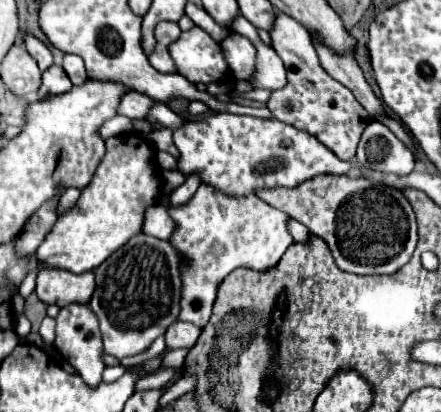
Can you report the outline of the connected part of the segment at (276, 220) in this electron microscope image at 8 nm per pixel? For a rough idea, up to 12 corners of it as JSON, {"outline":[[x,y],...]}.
{"outline":[[200,184],[168,208],[188,262],[180,320],[208,324],[240,266],[272,268],[290,216]]}

